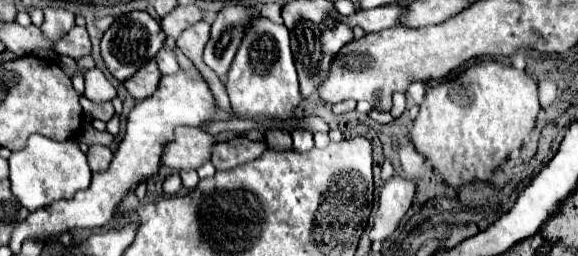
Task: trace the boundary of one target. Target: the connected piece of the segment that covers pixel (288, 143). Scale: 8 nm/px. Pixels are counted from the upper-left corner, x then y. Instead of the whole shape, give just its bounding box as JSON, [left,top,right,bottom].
[265,130,293,150]

